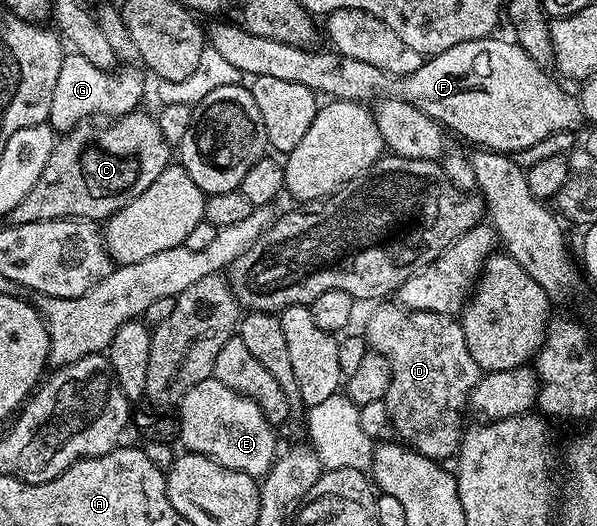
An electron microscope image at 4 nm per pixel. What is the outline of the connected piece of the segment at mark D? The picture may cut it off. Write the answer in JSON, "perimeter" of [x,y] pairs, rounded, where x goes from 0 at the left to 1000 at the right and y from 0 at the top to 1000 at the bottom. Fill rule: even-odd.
{"perimeter":[[[637,576],[628,582],[630,589],[616,603],[616,612],[606,627],[608,639],[613,643],[621,669],[638,671],[640,677],[653,690],[653,736],[647,736],[647,751],[643,753],[643,772],[650,783],[650,798],[658,817],[665,816],[668,837],[682,846],[685,854],[695,854],[698,861],[714,865],[722,876],[749,878],[752,873],[762,871],[771,857],[771,840],[774,837],[774,814],[771,816],[771,776],[779,776],[784,770],[784,753],[791,747],[791,738],[797,726],[804,722],[807,705],[801,698],[801,690],[794,690],[794,681],[789,679],[787,667],[781,660],[781,644],[774,637],[774,622],[769,608],[759,606],[755,601],[740,595],[722,595],[720,591],[690,591],[672,584],[668,578],[655,576],[657,580],[643,580],[650,576]]]}

